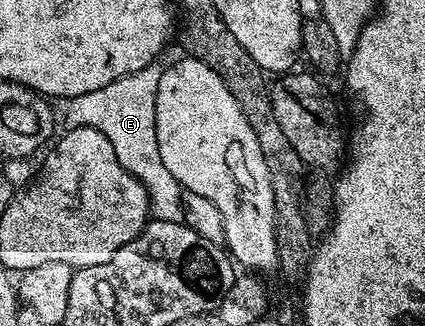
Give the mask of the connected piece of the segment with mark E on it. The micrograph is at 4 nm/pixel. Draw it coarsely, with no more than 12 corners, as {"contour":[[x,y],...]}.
{"contour":[[156,64],[67,99],[148,189],[153,219],[184,222],[158,152]]}

